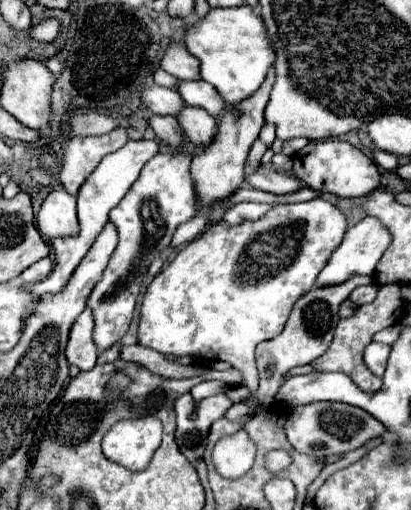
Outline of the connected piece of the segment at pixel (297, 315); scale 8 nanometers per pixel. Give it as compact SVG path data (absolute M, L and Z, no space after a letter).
M352 277L350 281L342 283L342 285L334 285L334 287L322 287L322 289L314 289L310 293L306 293L304 297L300 297L292 309L290 319L286 321L284 331L270 339L264 341L256 347L256 365L258 365L258 373L260 373L260 389L258 389L258 399L262 401L272 401L278 387L282 385L286 373L292 367L298 365L306 365L312 363L314 359L318 359L322 353L326 353L326 349L332 343L334 337L334 329L338 325L338 307L344 299L348 299L350 291L358 285L366 285L372 283L372 277Z

